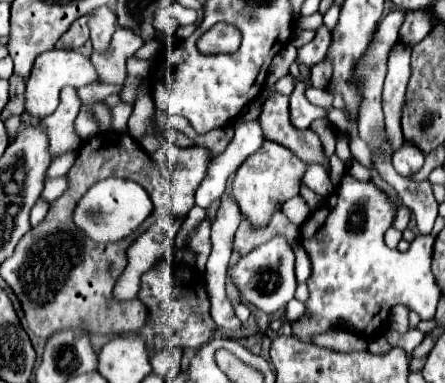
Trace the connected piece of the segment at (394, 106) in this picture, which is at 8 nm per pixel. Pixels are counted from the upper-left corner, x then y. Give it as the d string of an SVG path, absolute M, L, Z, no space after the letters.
M399 42L395 54L391 54L389 58L385 86L383 86L385 128L393 152L405 142L401 132L401 112L405 106L405 90L409 82L409 56L411 56L411 46Z

